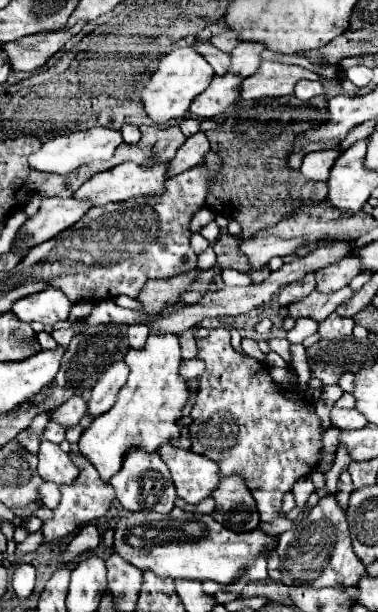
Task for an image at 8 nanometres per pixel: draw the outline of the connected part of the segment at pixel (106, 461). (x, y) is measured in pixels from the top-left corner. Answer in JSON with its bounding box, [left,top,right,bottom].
[78,333,190,481]

